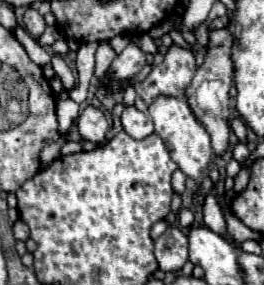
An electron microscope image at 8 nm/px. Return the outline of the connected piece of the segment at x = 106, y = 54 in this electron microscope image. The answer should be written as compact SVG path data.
M101 42L99 44L99 48L97 48L97 54L95 54L95 76L97 78L101 78L107 70L109 70L109 66L111 66L111 62L115 60L115 50L109 46L109 42Z

